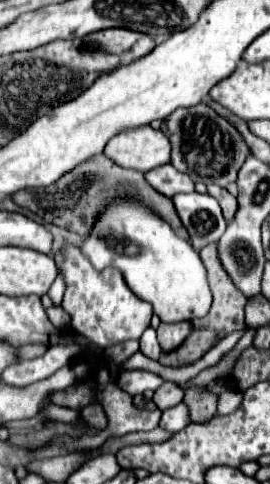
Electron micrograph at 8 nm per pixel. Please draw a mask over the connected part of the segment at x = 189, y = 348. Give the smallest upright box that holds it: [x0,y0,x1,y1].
[159,331,219,365]

